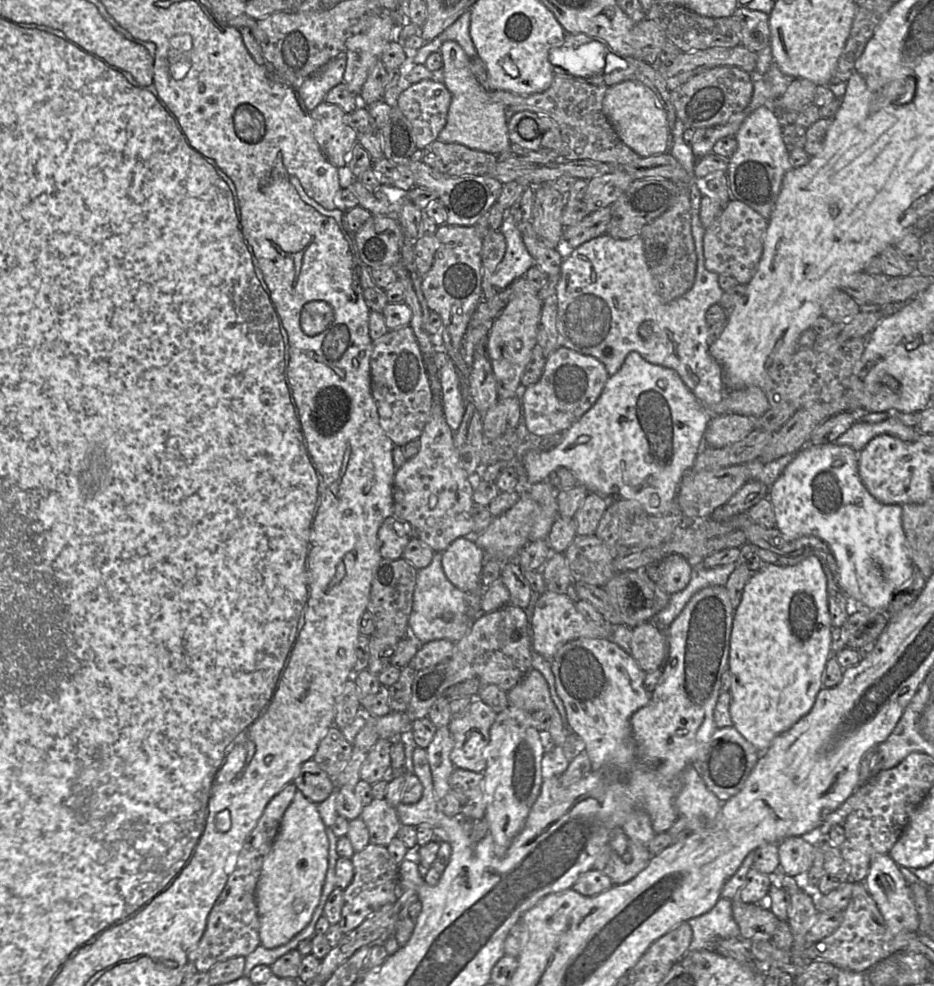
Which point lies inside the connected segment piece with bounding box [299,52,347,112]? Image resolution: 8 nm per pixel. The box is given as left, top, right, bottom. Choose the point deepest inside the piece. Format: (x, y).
(313, 89)

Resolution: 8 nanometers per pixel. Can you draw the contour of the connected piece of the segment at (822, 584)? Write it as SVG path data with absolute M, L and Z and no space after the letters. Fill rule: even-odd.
M808 555L795 565L768 563L754 572L746 583L740 605L734 612L730 639L730 715L736 729L760 753L813 708L823 687L823 672L832 654L832 628L827 576L816 555Z

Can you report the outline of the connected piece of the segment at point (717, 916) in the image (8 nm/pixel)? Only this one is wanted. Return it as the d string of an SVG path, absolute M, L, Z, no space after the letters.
M722 896L709 911L692 917L687 922L693 932L688 950L693 946L698 951L716 951L716 941L719 938L741 937L732 914L732 900Z

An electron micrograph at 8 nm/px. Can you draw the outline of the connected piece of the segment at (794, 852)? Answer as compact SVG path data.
M818 834L789 836L778 844L779 868L790 876L804 876L813 863L817 844L822 836Z

